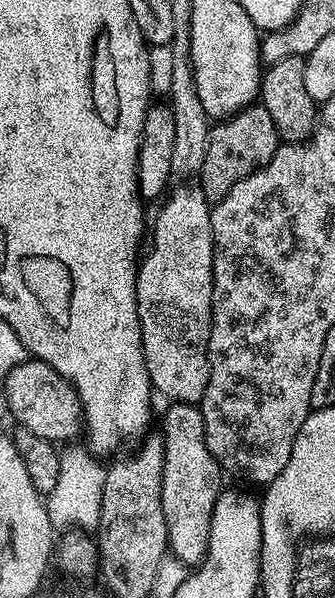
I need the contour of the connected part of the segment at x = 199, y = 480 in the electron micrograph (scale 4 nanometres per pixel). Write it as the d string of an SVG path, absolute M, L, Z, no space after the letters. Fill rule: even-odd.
M189 403L169 404L170 408L162 415L160 434L164 445L164 477L162 478L162 504L164 505L164 521L168 529L168 551L185 565L197 565L206 557L206 546L210 540L212 513L216 509L216 501L224 490L222 478L224 472L206 444L206 430L201 406Z

